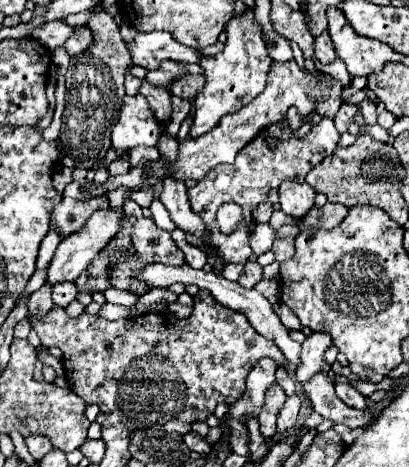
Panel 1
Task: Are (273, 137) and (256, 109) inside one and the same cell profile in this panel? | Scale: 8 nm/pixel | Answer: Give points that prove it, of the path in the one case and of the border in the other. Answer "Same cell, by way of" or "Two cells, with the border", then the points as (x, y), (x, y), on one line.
Two cells, with the border (204, 177), (219, 164), (233, 164), (237, 154), (246, 145), (249, 145), (249, 142), (252, 142), (262, 131), (286, 121)

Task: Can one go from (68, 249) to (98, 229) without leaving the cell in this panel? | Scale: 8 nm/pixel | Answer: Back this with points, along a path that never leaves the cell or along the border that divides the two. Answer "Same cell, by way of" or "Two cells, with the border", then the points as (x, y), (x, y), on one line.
Same cell, by way of (86, 243)

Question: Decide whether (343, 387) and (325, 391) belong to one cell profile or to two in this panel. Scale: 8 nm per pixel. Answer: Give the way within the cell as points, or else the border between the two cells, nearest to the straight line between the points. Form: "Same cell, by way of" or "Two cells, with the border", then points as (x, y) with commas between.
Two cells, with the border (334, 383), (335, 392), (337, 393), (337, 396), (343, 402), (345, 402), (347, 406), (358, 408), (362, 411), (368, 411)

